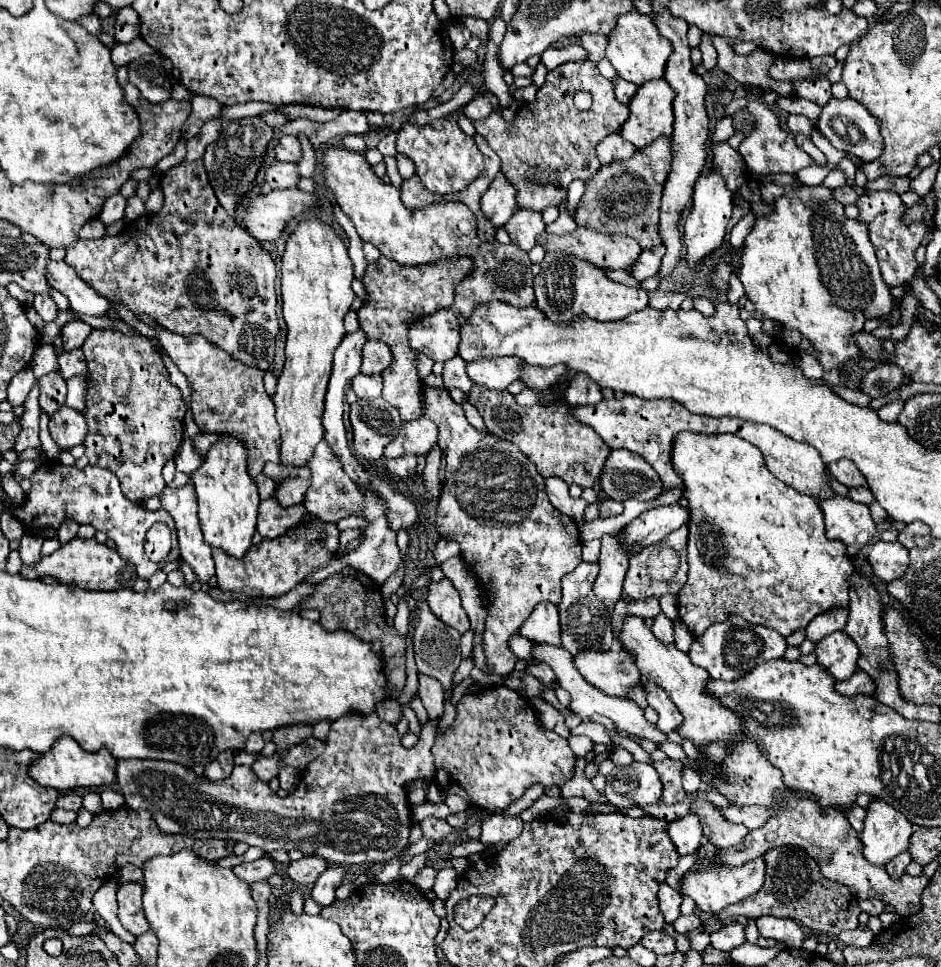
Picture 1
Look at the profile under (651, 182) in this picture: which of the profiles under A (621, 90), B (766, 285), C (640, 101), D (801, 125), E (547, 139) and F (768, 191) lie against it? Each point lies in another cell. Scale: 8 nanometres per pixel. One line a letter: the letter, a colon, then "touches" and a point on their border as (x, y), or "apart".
A: apart
B: apart
C: touches (653, 141)
D: apart
E: touches (593, 173)
F: apart

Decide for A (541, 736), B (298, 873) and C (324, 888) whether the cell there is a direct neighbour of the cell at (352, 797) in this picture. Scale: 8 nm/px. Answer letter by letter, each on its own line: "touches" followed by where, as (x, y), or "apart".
A: touches (433, 759)
B: touches (317, 856)
C: touches (337, 864)

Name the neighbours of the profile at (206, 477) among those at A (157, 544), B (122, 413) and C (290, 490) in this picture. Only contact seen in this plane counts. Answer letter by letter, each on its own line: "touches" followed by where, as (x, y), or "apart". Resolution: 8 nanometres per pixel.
A: apart
B: apart
C: apart

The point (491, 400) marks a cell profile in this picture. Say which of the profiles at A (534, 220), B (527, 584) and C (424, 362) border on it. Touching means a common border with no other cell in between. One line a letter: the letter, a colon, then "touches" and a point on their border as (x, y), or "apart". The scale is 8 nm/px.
A: apart
B: touches (521, 450)
C: apart

